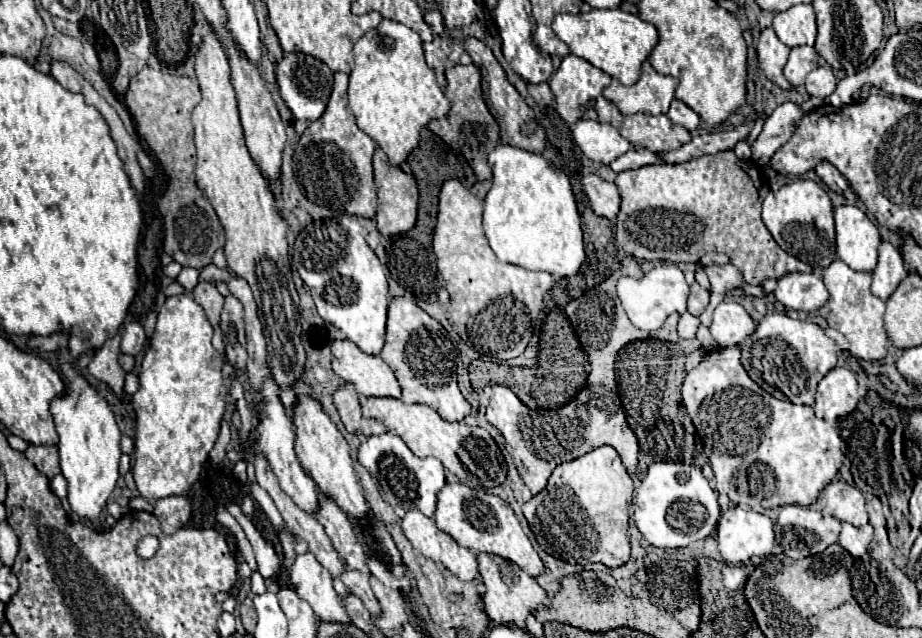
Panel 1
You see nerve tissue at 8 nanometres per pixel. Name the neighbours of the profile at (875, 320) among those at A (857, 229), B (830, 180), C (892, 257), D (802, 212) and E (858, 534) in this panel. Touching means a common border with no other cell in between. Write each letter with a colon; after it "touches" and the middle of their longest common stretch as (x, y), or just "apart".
A: touches (851, 267)
B: apart
C: touches (871, 290)
D: touches (827, 266)
E: apart

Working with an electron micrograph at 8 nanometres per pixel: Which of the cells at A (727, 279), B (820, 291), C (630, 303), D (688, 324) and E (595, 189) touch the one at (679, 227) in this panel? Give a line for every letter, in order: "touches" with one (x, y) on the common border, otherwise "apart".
A: touches (739, 271)
B: touches (803, 272)
C: touches (665, 261)
D: apart
E: touches (620, 201)

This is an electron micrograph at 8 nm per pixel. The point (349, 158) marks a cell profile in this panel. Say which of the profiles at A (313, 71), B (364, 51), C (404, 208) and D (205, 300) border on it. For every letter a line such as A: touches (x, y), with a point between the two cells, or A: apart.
A: touches (327, 100)
B: touches (354, 117)
C: touches (372, 166)
D: apart

